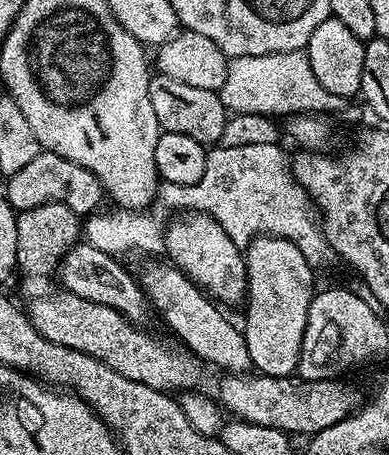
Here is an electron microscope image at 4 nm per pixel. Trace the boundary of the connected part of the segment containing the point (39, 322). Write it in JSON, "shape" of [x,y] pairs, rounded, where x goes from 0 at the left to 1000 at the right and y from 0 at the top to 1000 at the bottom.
{"shape":[[[139,629],[80,648],[75,677],[69,673],[75,708],[113,743],[172,765],[193,765],[193,774],[213,774],[275,800],[275,809],[296,809],[306,826],[326,826],[326,835],[378,844],[401,857],[473,862],[514,859],[524,851],[517,846],[527,840],[530,798],[483,769],[455,756],[432,760],[411,752],[398,736],[362,725],[373,721],[355,710],[332,708],[314,690],[296,686],[296,677],[242,668],[234,659],[213,659],[213,651],[193,651]]]}

